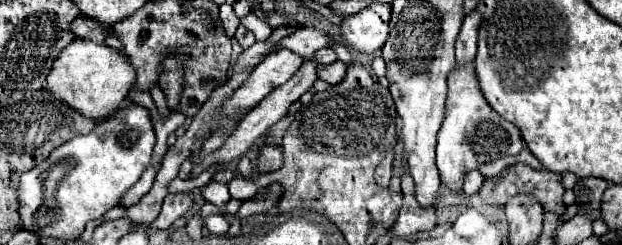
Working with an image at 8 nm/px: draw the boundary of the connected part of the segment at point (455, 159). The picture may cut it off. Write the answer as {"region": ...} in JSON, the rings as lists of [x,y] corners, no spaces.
{"region":[[[455,65],[449,73],[449,93],[447,93],[447,117],[439,129],[437,137],[437,167],[441,181],[453,191],[459,193],[463,187],[463,177],[471,169],[479,169],[483,163],[493,161],[503,155],[517,155],[525,147],[521,131],[503,119],[491,109],[487,99],[481,93],[475,65]]]}

